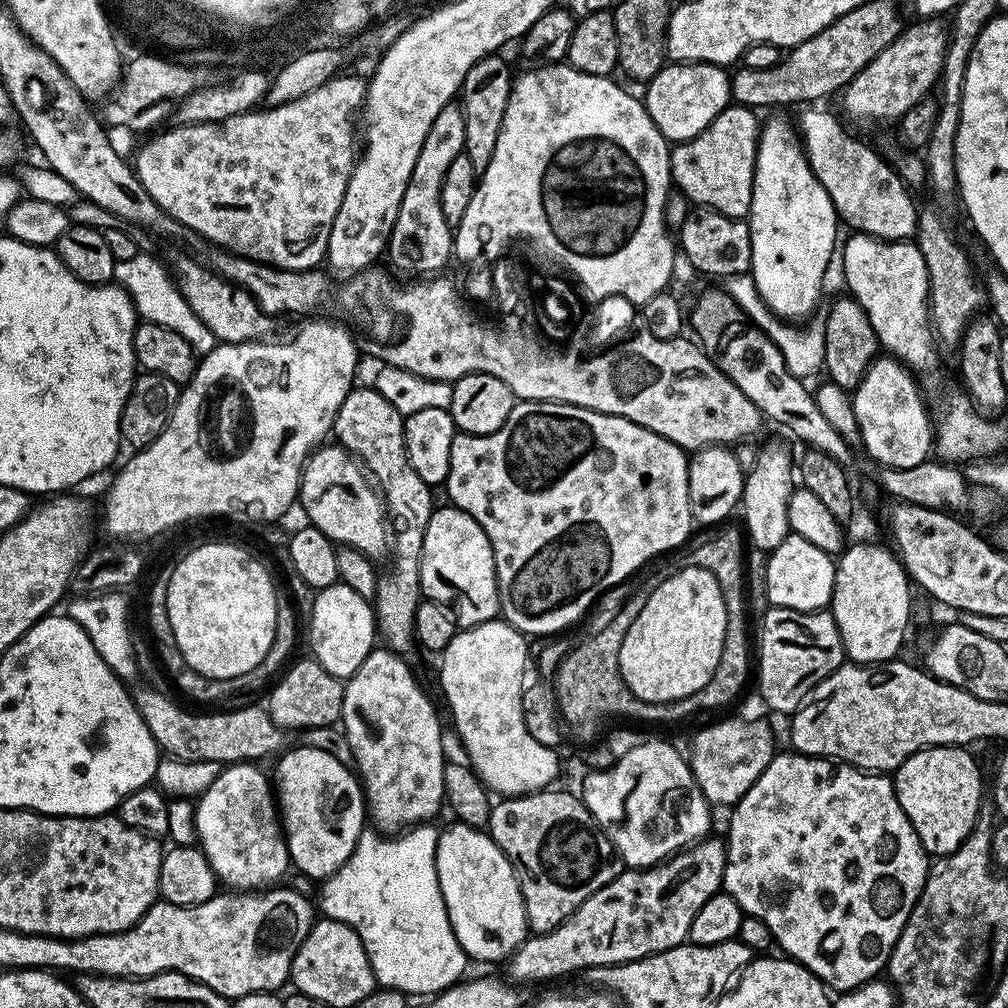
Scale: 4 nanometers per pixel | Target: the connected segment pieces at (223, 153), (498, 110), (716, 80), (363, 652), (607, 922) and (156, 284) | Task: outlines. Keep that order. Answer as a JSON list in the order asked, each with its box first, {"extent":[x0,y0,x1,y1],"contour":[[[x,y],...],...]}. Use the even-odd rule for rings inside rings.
[{"extent":[134,75,368,272],"contour":[[[344,75],[333,76],[331,80],[318,86],[318,90],[314,90],[294,102],[264,106],[259,110],[243,112],[234,118],[226,118],[217,124],[185,124],[173,127],[173,132],[161,131],[156,134],[161,134],[161,136],[153,135],[151,137],[153,140],[137,154],[136,162],[134,161],[135,174],[141,180],[142,186],[149,192],[150,198],[154,198],[154,202],[158,202],[162,211],[173,216],[179,224],[185,224],[187,228],[194,230],[209,245],[226,248],[229,252],[236,253],[237,256],[245,256],[263,264],[273,264],[276,268],[289,268],[299,272],[319,269],[325,263],[328,255],[328,239],[332,223],[342,206],[346,186],[352,177],[352,167],[356,165],[358,159],[357,120],[364,106],[364,98],[368,95],[368,85],[363,79],[360,81],[356,76]]]},{"extent":[458,55,514,174],"contour":[[[503,55],[483,56],[474,66],[470,66],[470,74],[462,82],[458,93],[458,103],[462,110],[462,118],[466,118],[466,142],[463,155],[470,158],[477,174],[490,166],[490,158],[494,158],[494,146],[498,146],[498,134],[502,130],[502,118],[506,118],[506,102],[510,102],[514,72],[508,69]]]},{"extent":[643,63,732,142],"contour":[[[669,63],[656,77],[647,81],[648,93],[643,93],[644,108],[654,126],[669,142],[692,140],[702,134],[718,118],[723,108],[729,107],[732,86],[730,76],[718,64]]]},{"extent":[311,583,378,678],"contour":[[[342,583],[331,584],[328,588],[319,589],[315,593],[316,601],[312,604],[312,652],[311,655],[332,676],[347,678],[353,676],[362,666],[362,662],[368,657],[378,640],[378,625],[373,605],[363,600],[350,586]]]},{"extent":[507,838,726,985],"contour":[[[705,838],[668,857],[652,868],[634,868],[621,871],[609,884],[602,886],[574,914],[570,914],[554,930],[532,934],[520,945],[519,950],[507,961],[509,981],[517,985],[536,984],[539,980],[556,980],[571,972],[583,973],[590,968],[609,968],[611,964],[625,964],[676,948],[688,940],[690,922],[694,914],[715,892],[721,891],[726,870],[726,844],[723,839]]]},{"extent":[114,254,218,354],"contour":[[[137,254],[134,258],[117,260],[114,280],[128,292],[128,297],[136,308],[136,315],[141,321],[166,326],[166,330],[182,334],[182,338],[186,338],[186,342],[190,342],[190,346],[198,354],[211,352],[216,347],[218,343],[216,335],[204,325],[198,314],[194,314],[194,310],[180,293],[180,285],[176,283],[170,272],[168,276],[167,270],[154,257]]]}]

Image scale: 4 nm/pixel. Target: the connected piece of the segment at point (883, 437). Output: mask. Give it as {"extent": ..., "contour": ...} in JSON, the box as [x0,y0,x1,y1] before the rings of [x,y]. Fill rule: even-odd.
{"extent":[851,354,934,468],"contour":[[[884,354],[872,361],[862,382],[851,393],[858,418],[859,443],[885,468],[909,468],[929,459],[934,448],[934,421],[917,377],[899,360]]]}

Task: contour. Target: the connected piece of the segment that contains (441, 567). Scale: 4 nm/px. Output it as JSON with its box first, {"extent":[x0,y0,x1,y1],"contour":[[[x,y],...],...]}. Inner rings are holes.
{"extent":[420,506,500,629],"contour":[[[451,506],[433,511],[422,542],[420,590],[427,599],[450,605],[461,629],[485,624],[500,616],[498,578],[490,538],[461,508]]]}

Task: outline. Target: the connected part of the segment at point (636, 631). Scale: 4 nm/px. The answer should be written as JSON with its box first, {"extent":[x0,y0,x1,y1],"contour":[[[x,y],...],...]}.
{"extent":[620,566,726,704],"contour":[[[687,566],[661,579],[622,638],[620,678],[647,704],[672,704],[693,696],[714,674],[726,638],[726,602],[710,570]]]}

